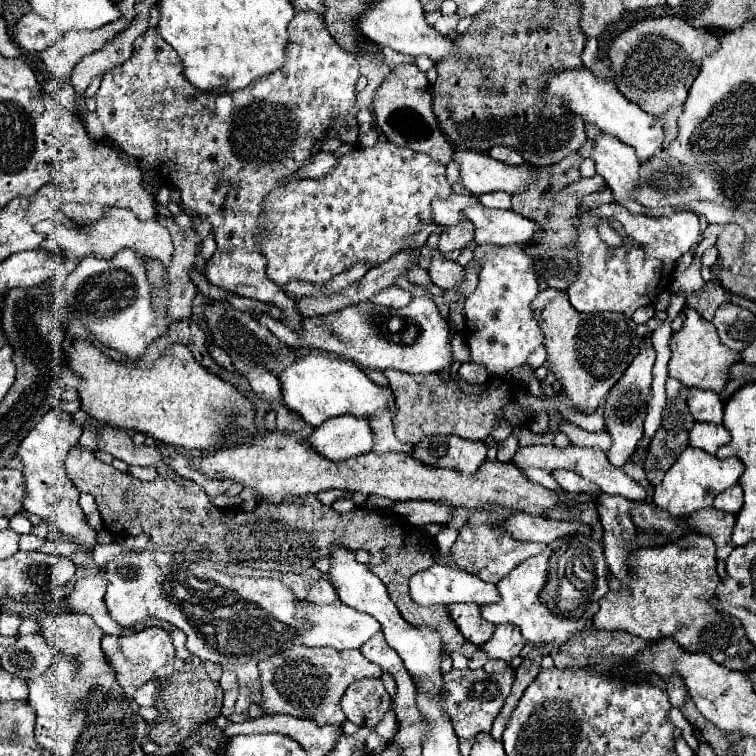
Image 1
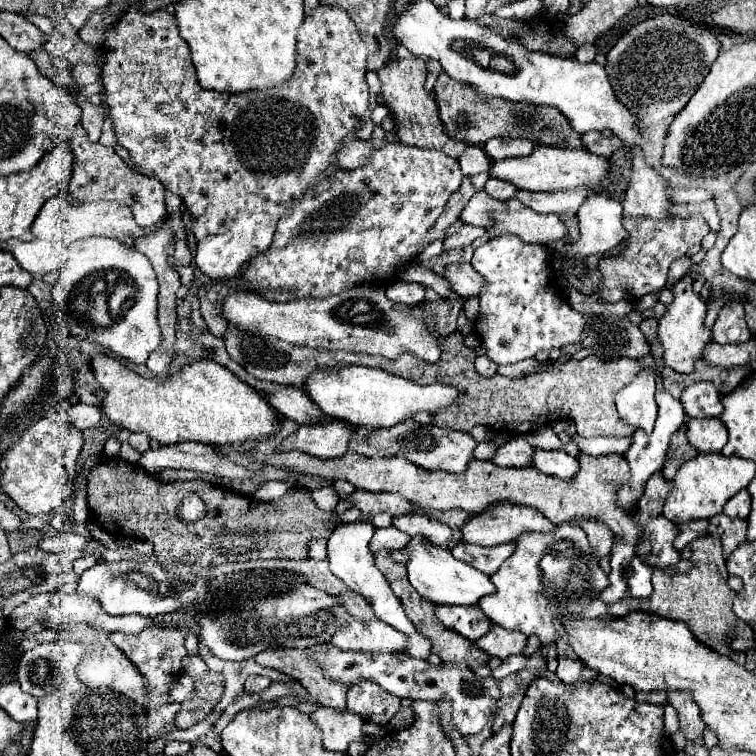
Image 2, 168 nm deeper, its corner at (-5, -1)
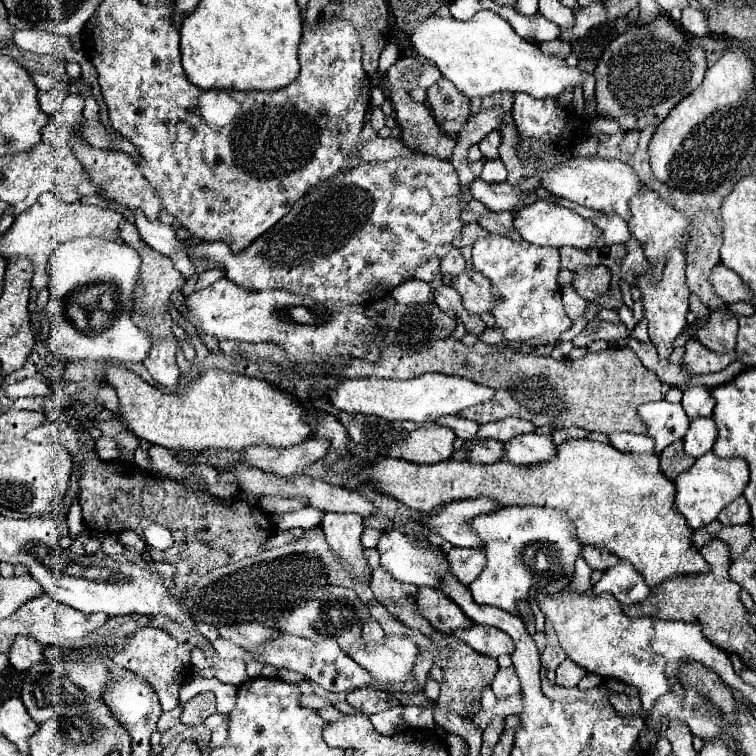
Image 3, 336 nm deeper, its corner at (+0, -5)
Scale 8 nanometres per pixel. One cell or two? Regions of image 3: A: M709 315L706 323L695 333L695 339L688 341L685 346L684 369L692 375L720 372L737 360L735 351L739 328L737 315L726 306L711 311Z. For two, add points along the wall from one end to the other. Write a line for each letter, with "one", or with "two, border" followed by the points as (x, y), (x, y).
A: two, border (695, 339), (718, 353), (734, 351)

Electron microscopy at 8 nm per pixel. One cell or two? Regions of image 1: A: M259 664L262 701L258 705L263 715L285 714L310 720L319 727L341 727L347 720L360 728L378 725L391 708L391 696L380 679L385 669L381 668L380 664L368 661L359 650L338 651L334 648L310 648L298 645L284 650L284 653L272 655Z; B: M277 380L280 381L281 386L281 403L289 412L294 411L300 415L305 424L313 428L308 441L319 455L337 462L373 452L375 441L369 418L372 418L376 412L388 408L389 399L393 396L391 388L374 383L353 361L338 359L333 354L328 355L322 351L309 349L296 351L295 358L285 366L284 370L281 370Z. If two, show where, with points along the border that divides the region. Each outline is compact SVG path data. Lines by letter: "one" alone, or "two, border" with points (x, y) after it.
A: two, border (379, 679), (375, 677), (360, 678), (343, 692), (339, 704), (345, 719)
B: two, border (368, 418), (340, 415), (327, 419), (318, 427), (313, 428)

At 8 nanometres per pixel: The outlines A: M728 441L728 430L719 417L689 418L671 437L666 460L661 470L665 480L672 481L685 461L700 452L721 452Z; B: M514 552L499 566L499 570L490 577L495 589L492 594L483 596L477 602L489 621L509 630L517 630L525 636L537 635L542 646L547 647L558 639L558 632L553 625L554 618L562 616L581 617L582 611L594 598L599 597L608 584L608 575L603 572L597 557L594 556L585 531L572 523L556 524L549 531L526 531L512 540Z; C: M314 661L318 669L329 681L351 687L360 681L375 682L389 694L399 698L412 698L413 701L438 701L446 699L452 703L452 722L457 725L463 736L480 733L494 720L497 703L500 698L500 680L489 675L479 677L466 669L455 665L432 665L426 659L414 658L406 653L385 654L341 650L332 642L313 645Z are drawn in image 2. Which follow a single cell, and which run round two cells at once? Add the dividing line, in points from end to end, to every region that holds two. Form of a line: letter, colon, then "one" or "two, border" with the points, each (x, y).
A: two, border (686, 424), (686, 438), (699, 452)
B: one
C: one

